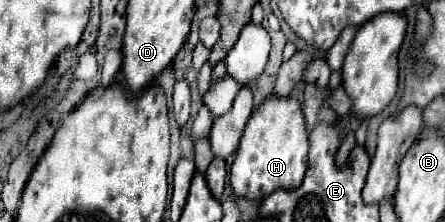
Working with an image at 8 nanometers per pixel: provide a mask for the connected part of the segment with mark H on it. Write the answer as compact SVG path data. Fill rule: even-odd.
M274 94L268 96L252 112L240 138L236 160L230 168L230 182L234 194L250 200L260 200L270 196L278 188L298 188L308 170L308 150L310 142L300 102L296 98L280 98Z

